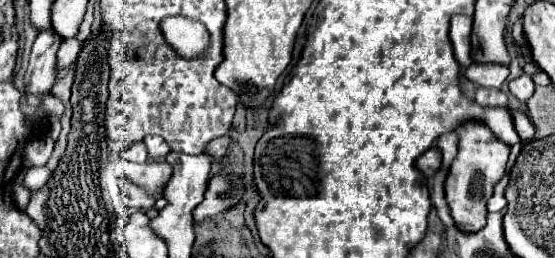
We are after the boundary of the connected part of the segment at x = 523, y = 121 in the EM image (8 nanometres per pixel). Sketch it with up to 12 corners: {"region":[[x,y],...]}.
{"region":[[512,112],[522,142],[534,140],[536,126],[524,112]]}

